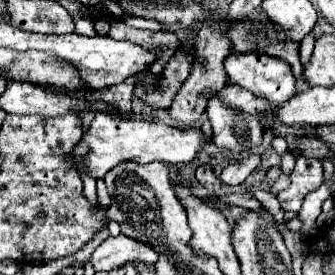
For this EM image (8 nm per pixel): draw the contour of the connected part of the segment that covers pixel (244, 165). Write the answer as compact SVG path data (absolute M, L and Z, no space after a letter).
M249 155L247 159L225 165L221 169L219 179L227 185L241 185L249 177L249 173L253 173L257 167L259 167L259 155Z

